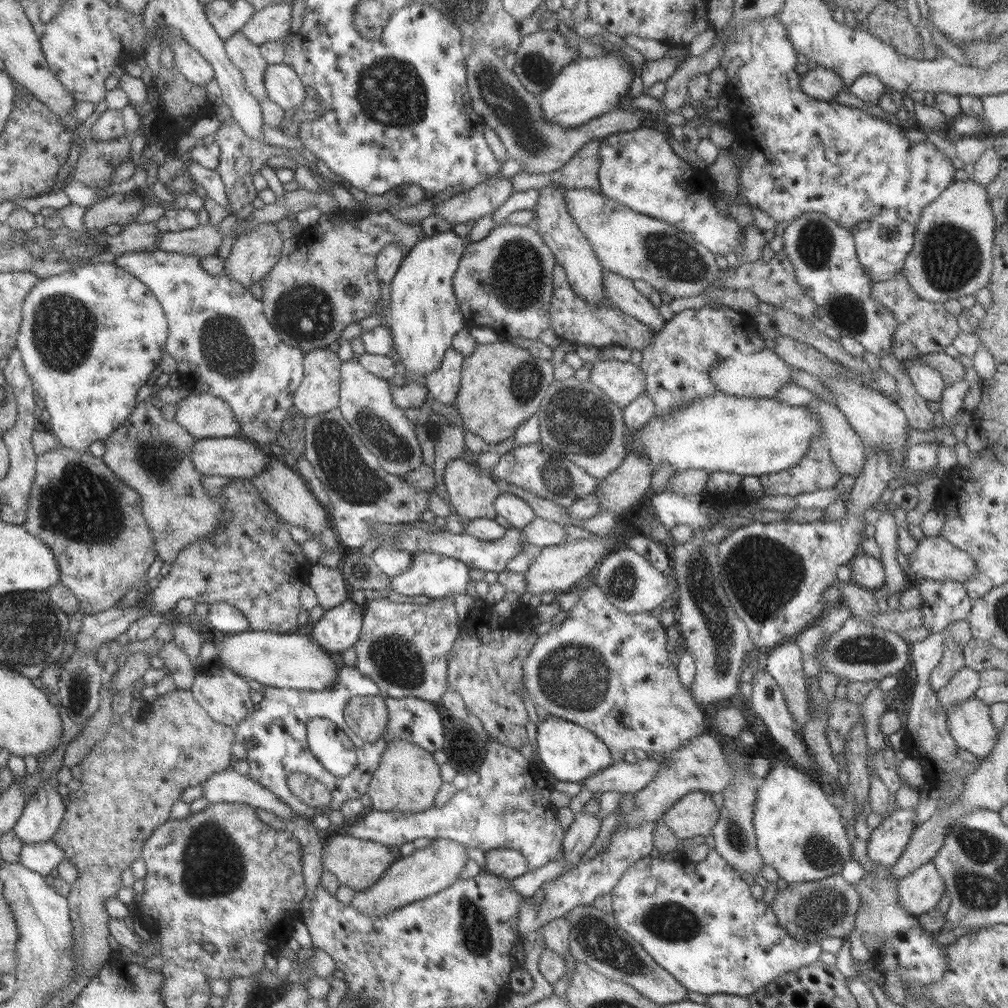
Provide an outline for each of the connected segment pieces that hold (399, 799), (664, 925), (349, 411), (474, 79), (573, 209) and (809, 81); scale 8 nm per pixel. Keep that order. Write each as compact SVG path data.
M394 738L387 743L379 764L366 788L370 809L381 812L421 812L431 808L439 787L442 785L439 765L427 752L406 740Z
M708 848L707 855L699 862L691 861L685 858L685 856L674 855L661 856L651 858L649 855L640 858L635 864L628 866L620 879L615 883L615 886L611 887L610 899L612 902L613 914L616 924L624 930L626 934L629 934L631 938L635 940L647 952L647 955L651 956L651 959L661 969L667 971L671 977L675 978L675 981L679 982L679 985L685 987L689 992L699 993L701 995L709 994L729 994L730 996L749 997L755 993L755 990L763 988L765 984L773 981L776 977L787 972L796 971L802 966L809 966L817 962L821 955L820 944L817 941L807 942L805 940L793 939L785 933L783 927L777 925L777 919L771 911L771 906L765 905L763 901L755 901L749 893L749 885L745 883L736 870L733 870L724 860L717 854L714 848Z
M347 359L340 364L340 399L338 409L355 436L372 453L381 469L388 474L401 476L418 468L422 463L422 452L417 442L413 423L403 415L390 395L388 381L373 376L357 361Z
M477 43L465 57L464 65L472 111L499 137L507 157L520 162L522 171L529 174L554 172L561 168L583 143L601 140L604 136L619 131L636 129L641 122L649 123L649 120L642 117L647 111L632 113L630 110L615 107L579 126L562 127L544 119L537 97L521 86L517 75L505 67L503 59L495 54L492 46Z
M564 189L564 201L568 213L591 245L591 250L603 270L618 274L630 281L643 280L654 290L666 292L673 298L696 296L707 286L715 284L716 274L721 271L715 265L716 256L670 224L639 214L628 206L591 189Z
M822 66L809 69L800 75L800 79L801 93L816 100L833 101L834 96L845 88L836 72L831 72Z

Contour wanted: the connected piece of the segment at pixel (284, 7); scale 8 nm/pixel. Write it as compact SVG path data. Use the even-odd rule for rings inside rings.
M291 3L269 4L249 18L239 32L259 46L264 42L282 41L290 32Z

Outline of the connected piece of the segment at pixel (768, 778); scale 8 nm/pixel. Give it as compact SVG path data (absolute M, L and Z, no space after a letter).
M773 761L769 772L757 787L752 823L756 834L756 847L765 864L774 868L786 884L819 880L841 872L844 862L850 860L849 840L840 821L840 809L830 800L826 789L813 782L801 768L789 766L785 761Z

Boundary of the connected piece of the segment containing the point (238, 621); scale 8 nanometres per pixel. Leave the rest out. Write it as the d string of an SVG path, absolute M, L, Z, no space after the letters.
M226 602L208 604L207 626L214 633L240 633L248 630L247 619Z

